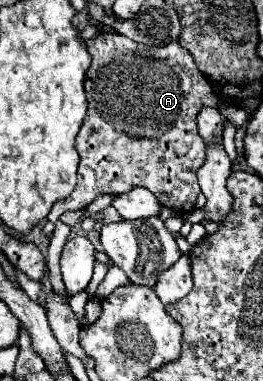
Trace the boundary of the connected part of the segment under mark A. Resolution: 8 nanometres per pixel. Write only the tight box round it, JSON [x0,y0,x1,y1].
[47,33,217,301]

